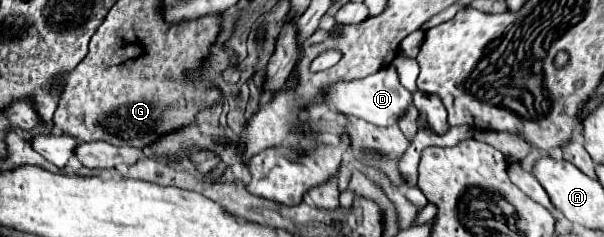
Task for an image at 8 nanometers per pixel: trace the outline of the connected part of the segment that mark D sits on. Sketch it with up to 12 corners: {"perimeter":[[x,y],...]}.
{"perimeter":[[389,65],[331,85],[323,103],[387,127],[413,107]]}

